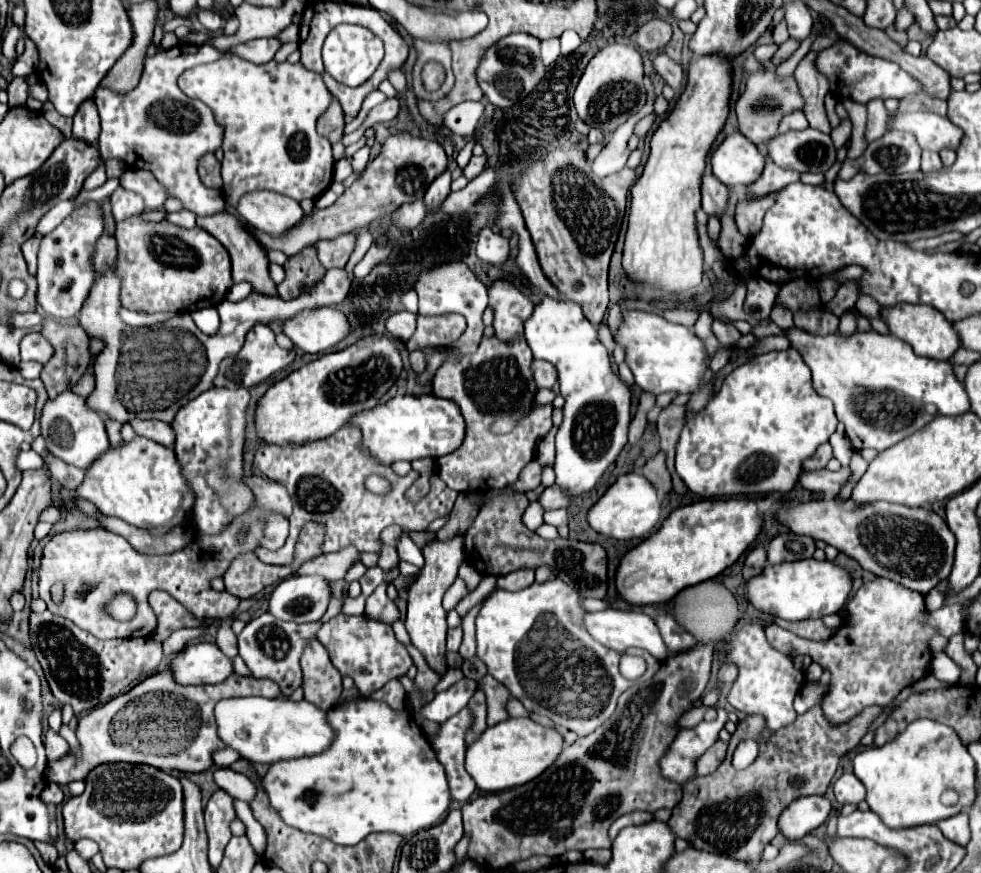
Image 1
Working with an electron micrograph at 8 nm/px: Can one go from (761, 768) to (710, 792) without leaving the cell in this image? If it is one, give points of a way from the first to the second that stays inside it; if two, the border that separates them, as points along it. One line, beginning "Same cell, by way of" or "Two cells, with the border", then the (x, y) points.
Same cell, by way of (735, 791)

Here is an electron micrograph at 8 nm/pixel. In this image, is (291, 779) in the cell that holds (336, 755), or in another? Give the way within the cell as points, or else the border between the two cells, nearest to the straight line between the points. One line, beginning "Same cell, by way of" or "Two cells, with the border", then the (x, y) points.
Same cell, by way of (313, 771)

